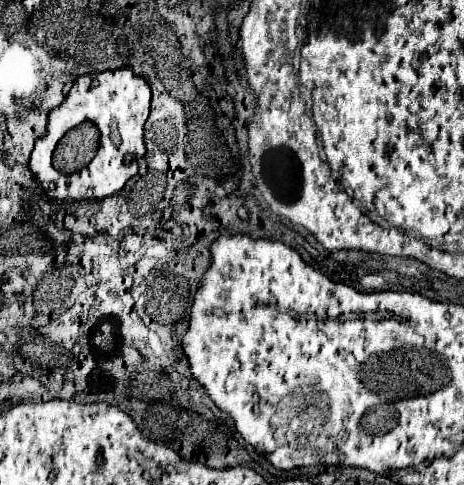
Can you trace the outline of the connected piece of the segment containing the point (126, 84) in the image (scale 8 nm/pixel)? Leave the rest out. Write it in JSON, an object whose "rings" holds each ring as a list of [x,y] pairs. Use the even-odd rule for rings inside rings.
{"rings":[[[122,68],[122,70],[116,70],[116,72],[98,72],[98,74],[86,74],[86,76],[80,76],[74,86],[70,88],[68,96],[64,98],[64,102],[50,110],[48,114],[48,126],[46,126],[46,134],[40,136],[34,144],[34,150],[32,150],[32,156],[30,156],[30,172],[34,174],[34,180],[38,180],[38,186],[42,186],[42,196],[50,202],[82,202],[82,200],[104,200],[104,198],[110,198],[114,194],[118,194],[124,184],[138,172],[138,160],[146,154],[144,150],[144,122],[148,118],[148,112],[150,112],[150,88],[148,84],[134,76],[130,68]],[[84,122],[90,122],[98,134],[100,134],[100,146],[98,146],[98,152],[94,156],[94,160],[82,168],[80,172],[76,174],[62,174],[62,172],[56,172],[54,166],[52,166],[52,152],[54,152],[54,146],[60,142],[60,138],[84,124]]]}

